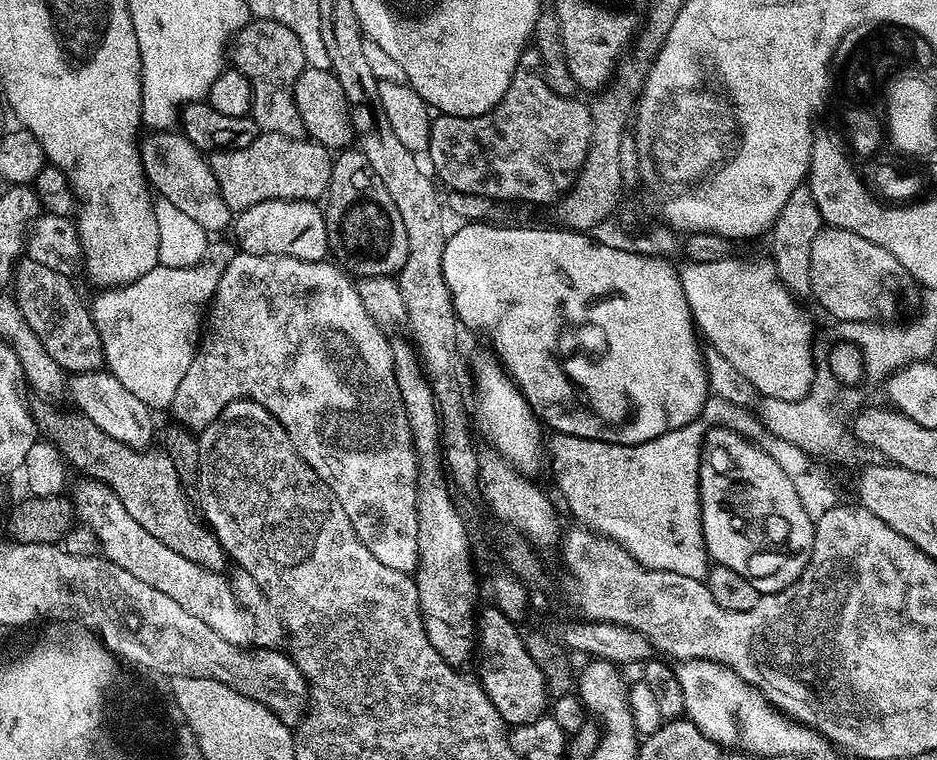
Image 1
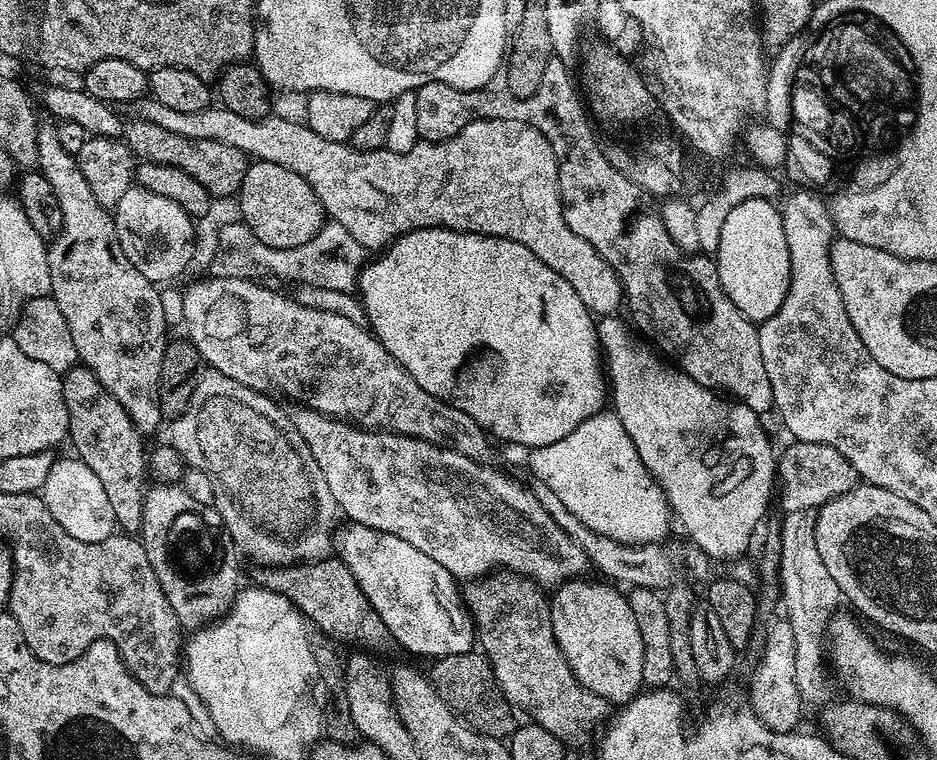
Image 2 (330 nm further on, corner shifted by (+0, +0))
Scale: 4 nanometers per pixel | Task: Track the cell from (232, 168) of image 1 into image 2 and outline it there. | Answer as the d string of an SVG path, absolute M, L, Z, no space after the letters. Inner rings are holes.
M139 118L133 121L126 128L126 143L137 161L177 167L194 178L195 182L200 182L212 198L235 197L239 193L240 183L250 163L242 150L222 142L182 138L182 134L170 134L170 130L162 130L162 126L154 126L152 122Z

